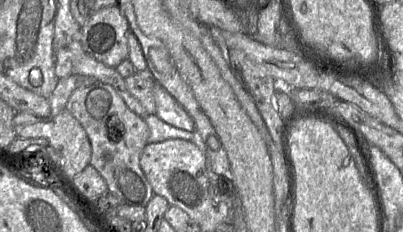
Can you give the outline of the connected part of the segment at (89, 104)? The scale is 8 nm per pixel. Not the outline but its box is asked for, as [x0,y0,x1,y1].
[66,82,154,207]

